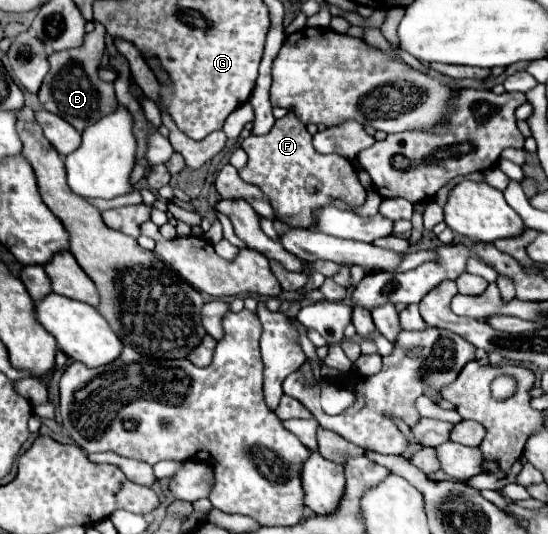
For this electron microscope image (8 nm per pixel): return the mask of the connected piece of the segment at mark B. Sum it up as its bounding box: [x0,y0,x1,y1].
[38,20,118,133]

